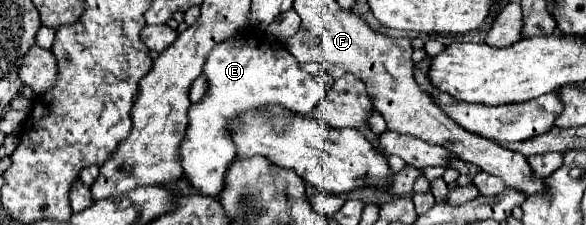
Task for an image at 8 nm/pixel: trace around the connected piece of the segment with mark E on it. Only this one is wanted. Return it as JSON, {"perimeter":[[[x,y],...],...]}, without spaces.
{"perimeter":[[[258,33],[258,39],[246,39],[246,45],[238,45],[236,39],[228,39],[222,45],[214,47],[206,65],[204,65],[204,75],[208,77],[210,89],[208,89],[208,95],[204,97],[202,103],[196,103],[190,107],[190,113],[188,113],[190,125],[188,125],[186,137],[184,137],[182,147],[180,147],[184,175],[190,181],[190,185],[204,195],[216,195],[222,189],[222,179],[224,179],[226,167],[232,159],[236,159],[236,149],[234,149],[234,143],[230,141],[230,133],[228,133],[228,123],[232,123],[234,117],[238,117],[246,109],[266,111],[272,105],[280,105],[292,113],[306,115],[326,95],[324,87],[312,75],[300,71],[298,61],[294,61],[294,57],[288,53],[288,49],[282,43],[268,41],[264,37],[264,33]]]}

